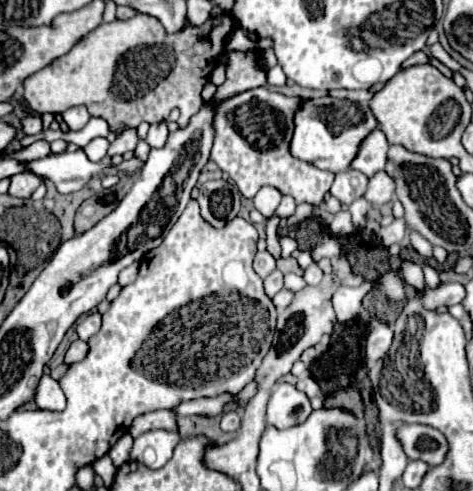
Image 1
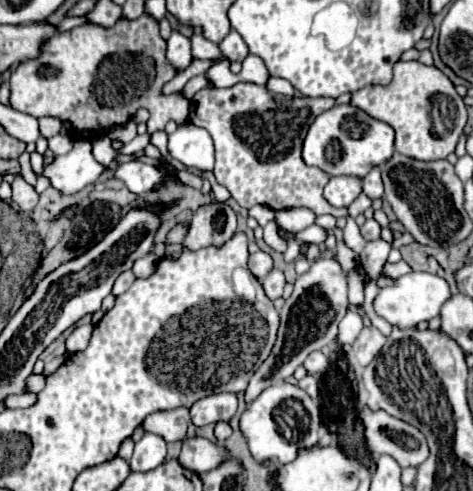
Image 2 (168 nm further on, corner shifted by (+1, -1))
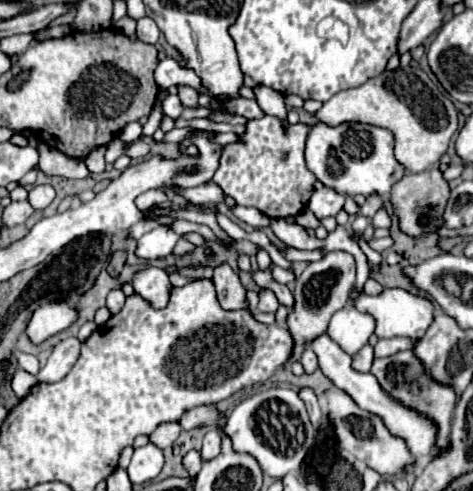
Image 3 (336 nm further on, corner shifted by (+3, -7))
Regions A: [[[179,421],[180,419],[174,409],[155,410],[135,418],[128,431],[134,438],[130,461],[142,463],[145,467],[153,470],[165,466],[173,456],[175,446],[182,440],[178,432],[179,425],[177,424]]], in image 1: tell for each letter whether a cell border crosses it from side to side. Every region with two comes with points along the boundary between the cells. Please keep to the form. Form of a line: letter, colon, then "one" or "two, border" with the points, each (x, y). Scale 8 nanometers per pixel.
A: two, border (177, 432), (156, 428), (142, 432), (134, 438)

